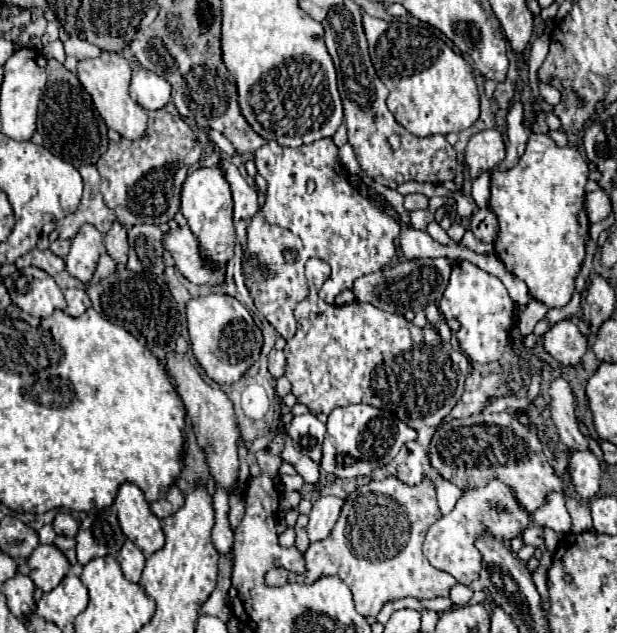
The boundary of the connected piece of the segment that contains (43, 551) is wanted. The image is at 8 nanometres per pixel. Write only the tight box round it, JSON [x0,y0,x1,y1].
[28,544,70,592]

